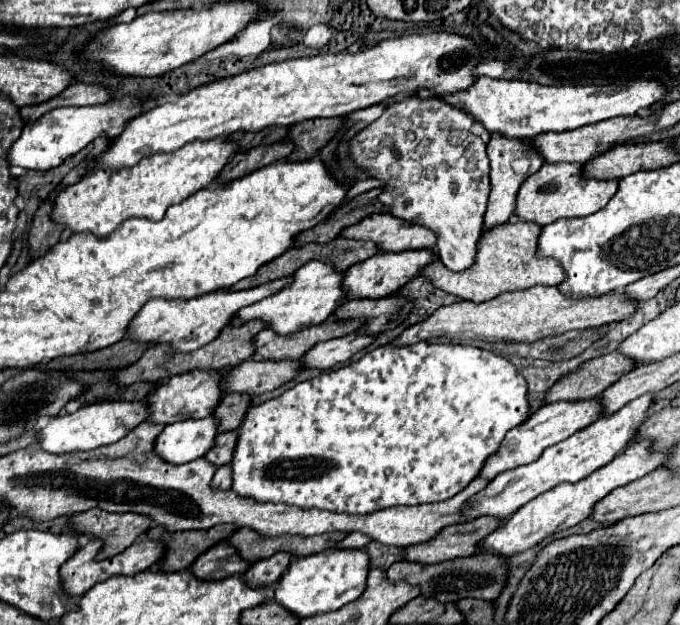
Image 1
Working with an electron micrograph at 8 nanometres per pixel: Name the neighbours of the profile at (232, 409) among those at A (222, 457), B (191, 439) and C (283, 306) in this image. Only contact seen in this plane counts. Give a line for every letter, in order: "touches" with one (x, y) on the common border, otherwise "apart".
A: touches (226, 431)
B: touches (216, 422)
C: apart

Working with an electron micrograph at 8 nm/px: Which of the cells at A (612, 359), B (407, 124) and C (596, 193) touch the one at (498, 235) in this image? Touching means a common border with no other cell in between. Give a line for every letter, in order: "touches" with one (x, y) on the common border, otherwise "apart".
A: apart
B: touches (469, 266)
C: touches (529, 221)

